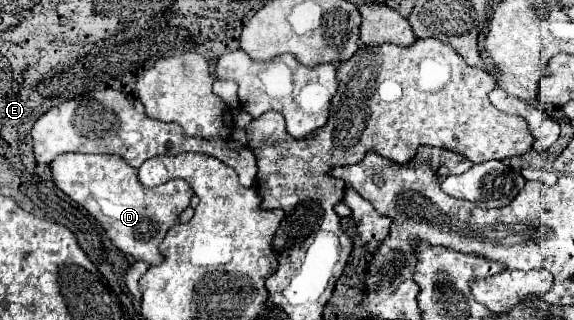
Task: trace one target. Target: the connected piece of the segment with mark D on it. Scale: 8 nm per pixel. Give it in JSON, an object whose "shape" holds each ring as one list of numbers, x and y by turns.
{"shape":[[62,153,62,157,56,157,48,167,56,187,82,205,124,255,150,265,158,265,162,261,158,245,166,231,178,223,178,215,190,205,194,195,192,187,182,179,172,179,164,185,146,189,138,181,138,169,130,167,118,155]]}

